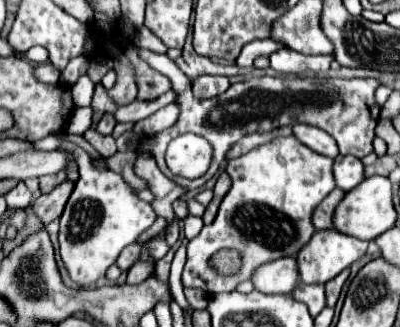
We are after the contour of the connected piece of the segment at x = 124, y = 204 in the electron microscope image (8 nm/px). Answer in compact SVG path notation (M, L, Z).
M63 143L59 149L63 151L73 149L79 165L79 181L75 183L75 189L61 215L61 229L59 229L61 259L69 271L69 277L79 287L97 283L99 279L105 277L105 273L108 283L114 285L117 283L115 279L119 278L117 277L119 273L115 273L113 277L113 269L119 268L113 263L127 245L135 243L139 235L153 225L157 213L147 201L139 199L135 189L123 179L121 173L111 171L107 167L97 167L91 161L91 157L87 157L87 153L73 143Z

